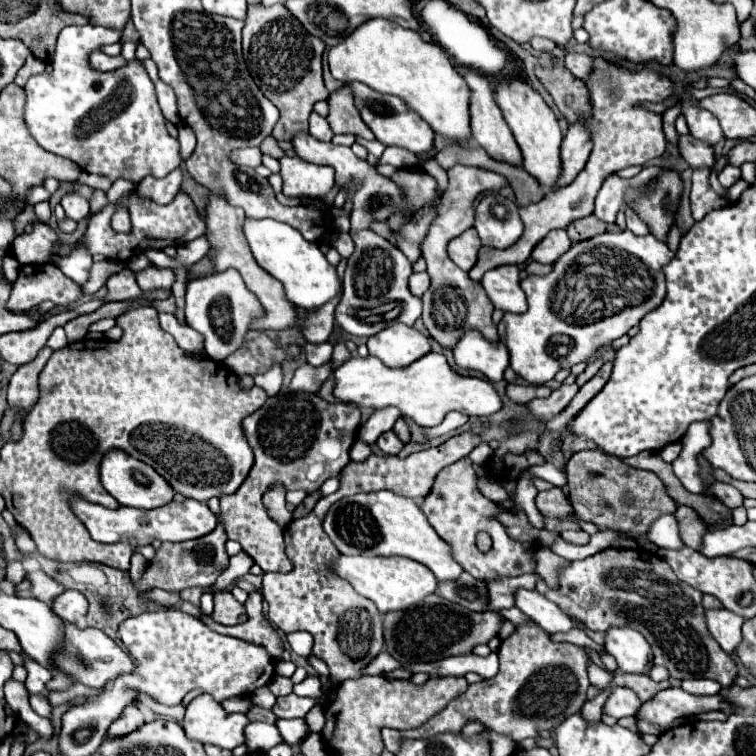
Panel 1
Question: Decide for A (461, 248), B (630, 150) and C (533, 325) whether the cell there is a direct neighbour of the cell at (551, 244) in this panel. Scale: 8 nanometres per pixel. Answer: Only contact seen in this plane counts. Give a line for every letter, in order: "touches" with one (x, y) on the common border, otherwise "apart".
A: apart
B: touches (543, 238)
C: touches (563, 253)

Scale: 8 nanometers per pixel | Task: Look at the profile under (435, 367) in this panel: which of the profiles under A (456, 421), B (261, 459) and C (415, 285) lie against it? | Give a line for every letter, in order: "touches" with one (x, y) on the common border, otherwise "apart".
A: touches (445, 416)
B: touches (348, 404)
C: apart

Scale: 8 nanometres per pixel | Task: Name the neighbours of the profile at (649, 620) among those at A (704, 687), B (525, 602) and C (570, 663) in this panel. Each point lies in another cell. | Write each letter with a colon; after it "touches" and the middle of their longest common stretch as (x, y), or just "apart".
A: touches (704, 678)
B: touches (553, 603)
C: apart

